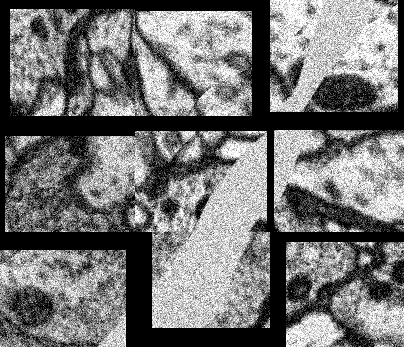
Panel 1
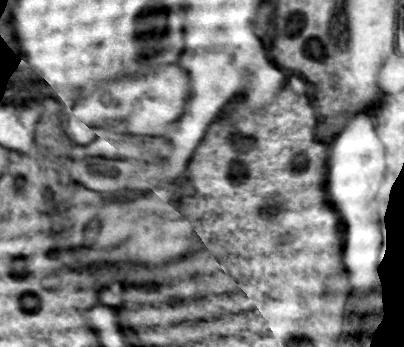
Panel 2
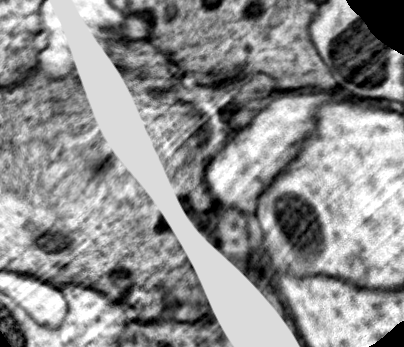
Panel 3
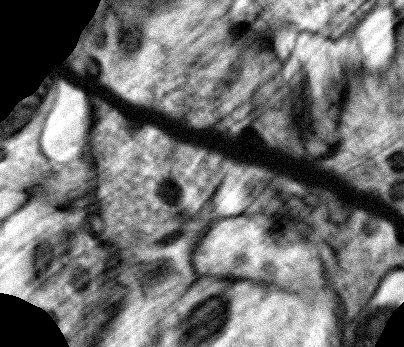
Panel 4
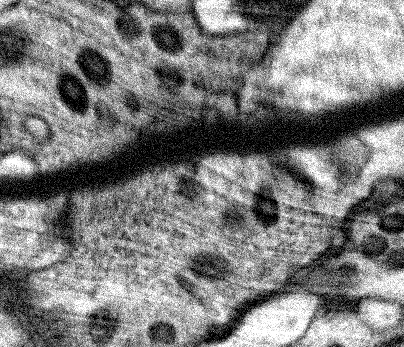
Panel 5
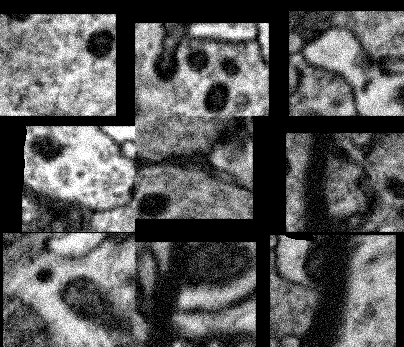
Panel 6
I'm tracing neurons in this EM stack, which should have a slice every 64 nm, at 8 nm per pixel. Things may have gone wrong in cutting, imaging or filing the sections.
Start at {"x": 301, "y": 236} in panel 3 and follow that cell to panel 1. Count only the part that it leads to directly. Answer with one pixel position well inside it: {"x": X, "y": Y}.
{"x": 373, "y": 48}

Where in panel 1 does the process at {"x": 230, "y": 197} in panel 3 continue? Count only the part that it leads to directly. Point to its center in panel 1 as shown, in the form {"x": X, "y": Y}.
{"x": 233, "y": 102}

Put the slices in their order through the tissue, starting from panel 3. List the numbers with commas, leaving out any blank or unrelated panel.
3, 6, 4, 5, 2, 1

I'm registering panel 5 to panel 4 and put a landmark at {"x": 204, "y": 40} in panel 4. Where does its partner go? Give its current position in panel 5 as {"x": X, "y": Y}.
{"x": 84, "y": 262}

